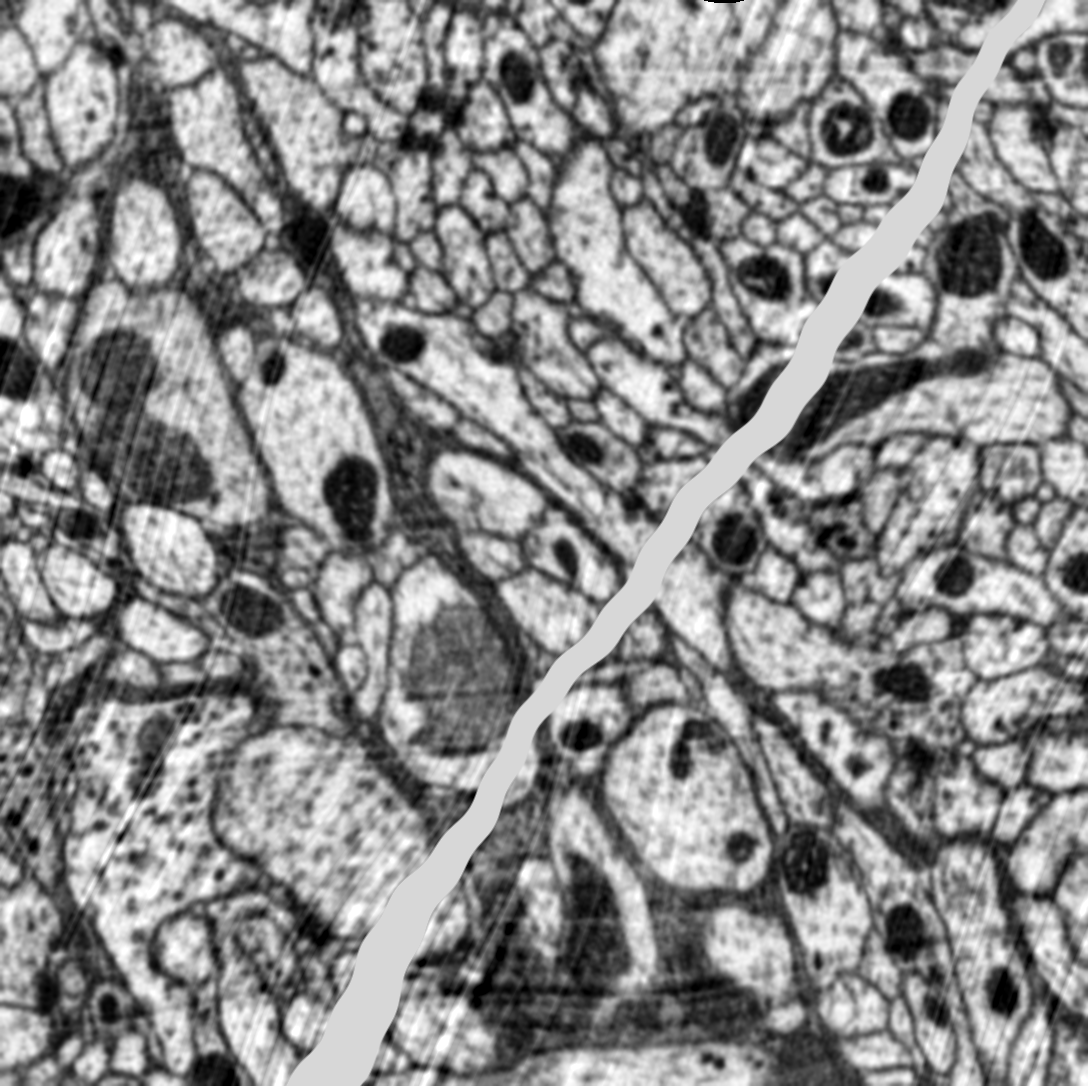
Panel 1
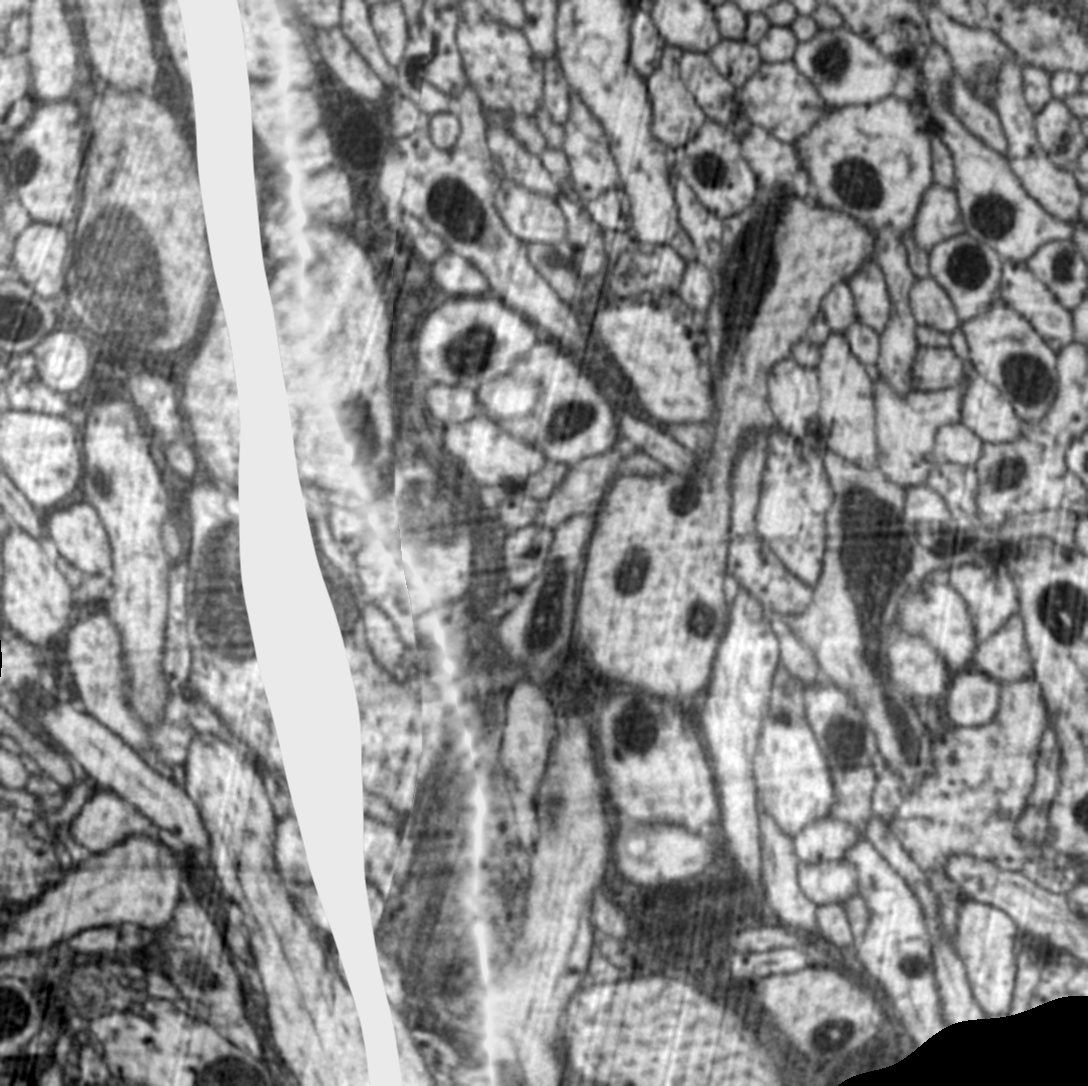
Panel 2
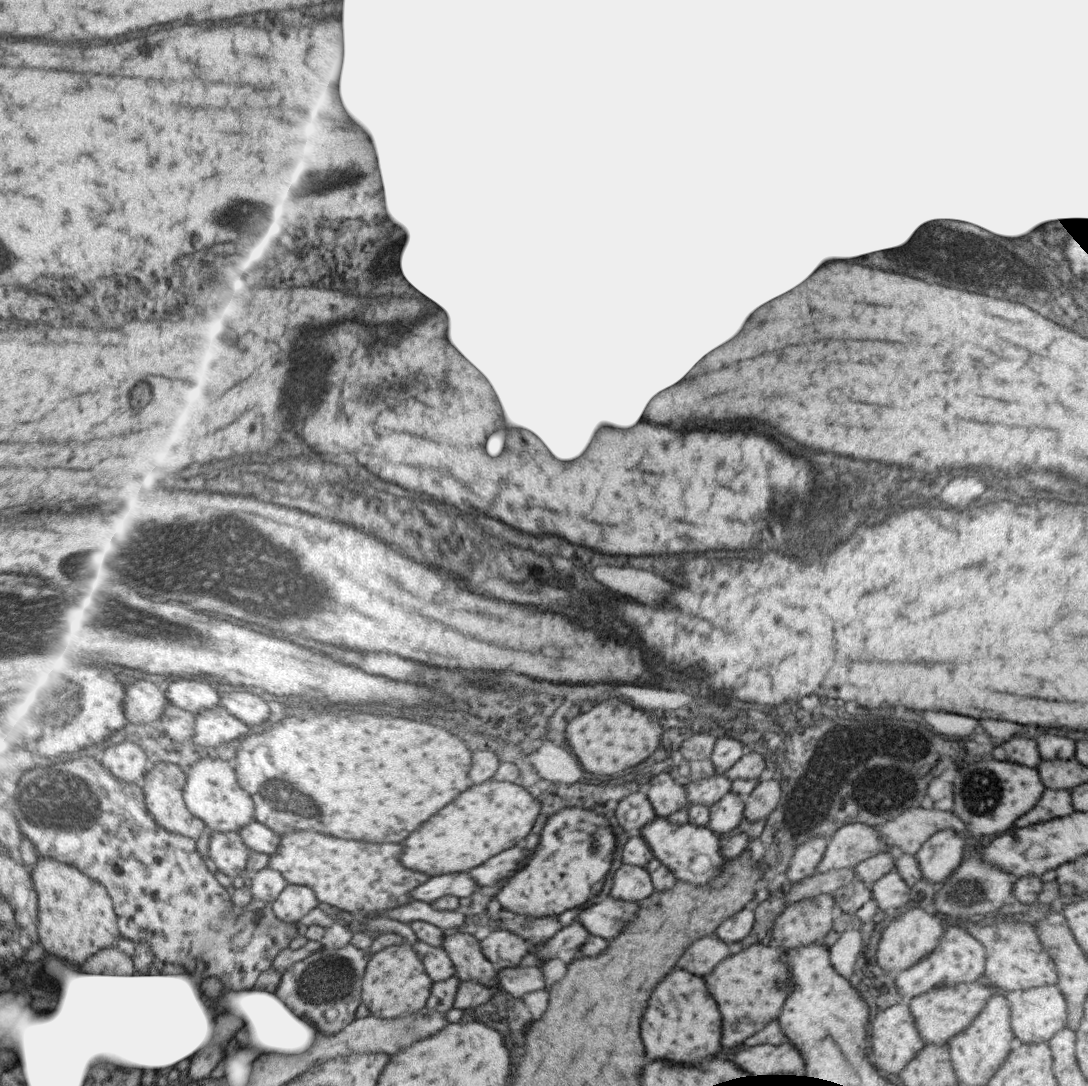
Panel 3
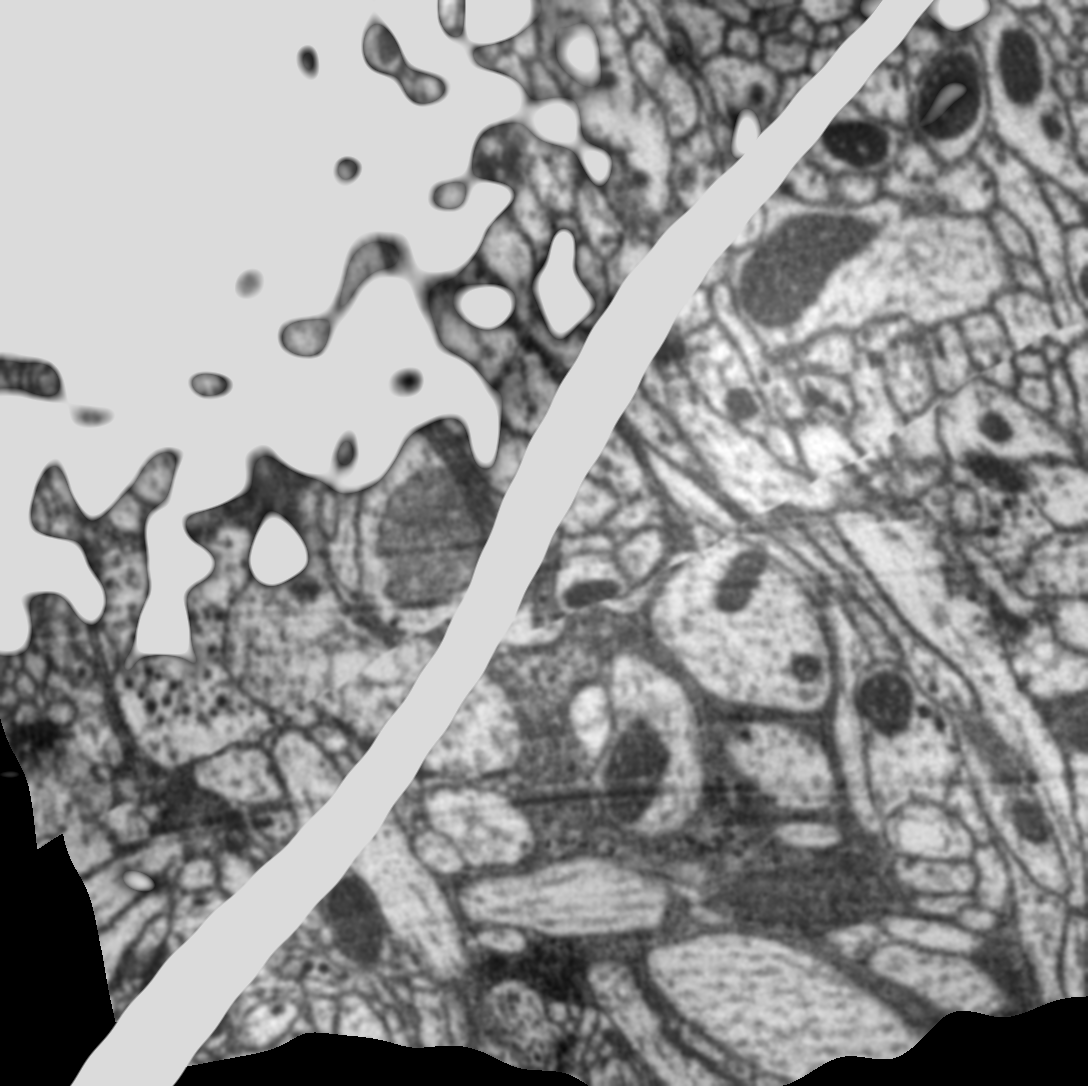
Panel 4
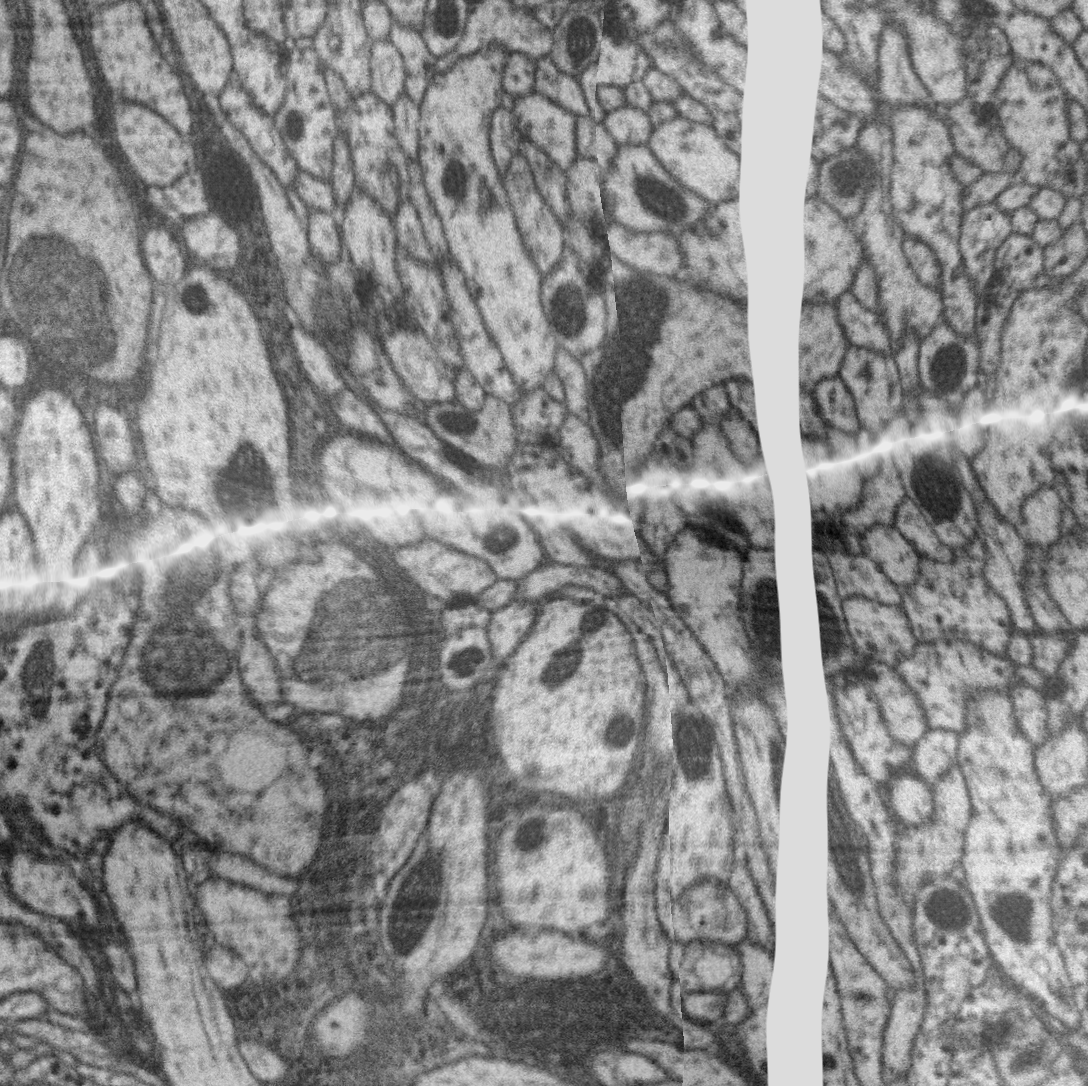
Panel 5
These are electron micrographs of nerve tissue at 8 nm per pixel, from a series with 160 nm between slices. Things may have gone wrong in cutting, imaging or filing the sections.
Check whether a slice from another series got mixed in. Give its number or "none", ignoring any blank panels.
3

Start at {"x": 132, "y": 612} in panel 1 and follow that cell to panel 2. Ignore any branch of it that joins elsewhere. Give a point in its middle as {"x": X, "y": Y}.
{"x": 80, "y": 537}

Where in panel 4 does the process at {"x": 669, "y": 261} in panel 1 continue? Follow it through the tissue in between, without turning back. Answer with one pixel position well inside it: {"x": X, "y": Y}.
{"x": 675, "y": 92}

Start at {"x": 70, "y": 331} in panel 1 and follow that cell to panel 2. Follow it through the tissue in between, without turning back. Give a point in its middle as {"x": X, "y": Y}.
{"x": 40, "y": 252}

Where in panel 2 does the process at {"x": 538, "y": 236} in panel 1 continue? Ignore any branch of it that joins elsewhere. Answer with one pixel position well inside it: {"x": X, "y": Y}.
{"x": 540, "y": 8}

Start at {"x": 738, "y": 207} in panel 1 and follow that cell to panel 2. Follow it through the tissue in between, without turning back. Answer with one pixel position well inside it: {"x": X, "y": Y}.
{"x": 682, "y": 18}

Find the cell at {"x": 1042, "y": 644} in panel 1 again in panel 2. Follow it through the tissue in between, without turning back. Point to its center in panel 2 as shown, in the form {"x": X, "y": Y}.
{"x": 955, "y": 443}

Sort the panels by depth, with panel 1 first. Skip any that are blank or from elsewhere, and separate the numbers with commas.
1, 4, 5, 2

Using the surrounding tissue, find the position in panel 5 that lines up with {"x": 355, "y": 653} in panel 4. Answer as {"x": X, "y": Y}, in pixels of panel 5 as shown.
{"x": 256, "y": 732}

